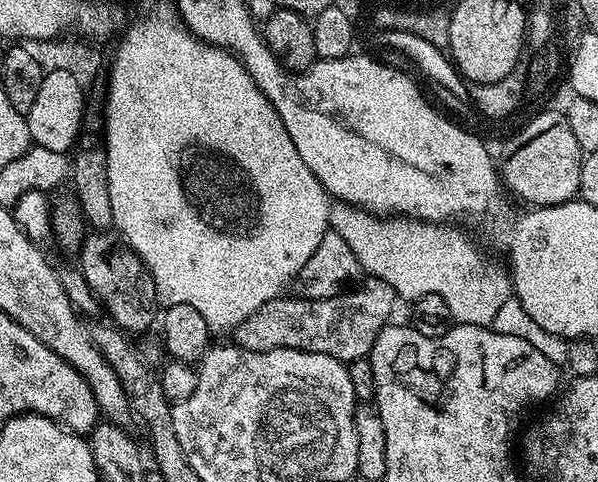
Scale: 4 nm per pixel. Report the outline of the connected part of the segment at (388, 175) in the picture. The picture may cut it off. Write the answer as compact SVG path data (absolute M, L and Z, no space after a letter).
M359 52L351 53L345 58L324 58L315 61L313 66L307 66L304 72L291 72L277 65L270 66L263 74L260 74L262 91L268 96L268 100L276 108L280 120L284 120L284 128L288 128L288 136L292 136L292 144L296 144L296 152L300 152L300 160L320 180L320 184L331 199L350 206L357 206L370 214L379 216L401 216L406 219L418 219L420 222L437 222L450 224L454 218L471 218L474 222L486 222L489 218L498 218L505 212L506 206L502 203L504 186L500 181L500 170L496 165L496 158L483 151L483 145L474 142L469 129L457 126L449 122L438 110L430 107L428 99L422 95L422 90L406 74L377 62L374 58L365 58Z

